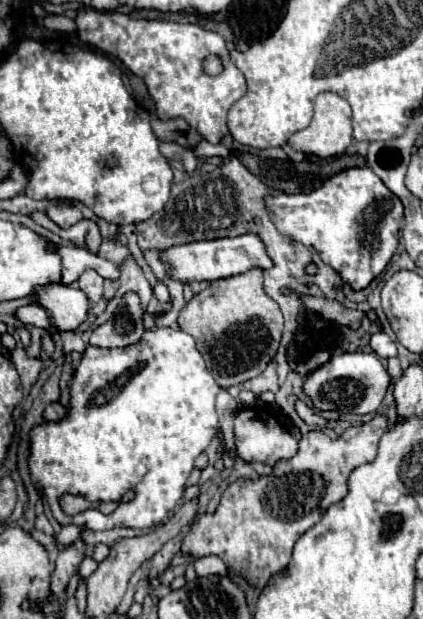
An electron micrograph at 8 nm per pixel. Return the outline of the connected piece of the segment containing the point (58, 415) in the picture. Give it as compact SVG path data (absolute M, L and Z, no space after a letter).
M49 403L43 413L43 419L45 421L59 421L65 417L65 413L67 413L67 409L61 403Z

